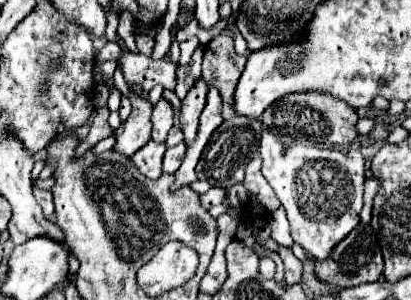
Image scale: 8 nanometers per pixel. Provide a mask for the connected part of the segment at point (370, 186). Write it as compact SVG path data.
M375 176L365 179L363 195L363 211L360 213L360 222L367 225L372 218L372 205L375 195L378 193L380 183Z

